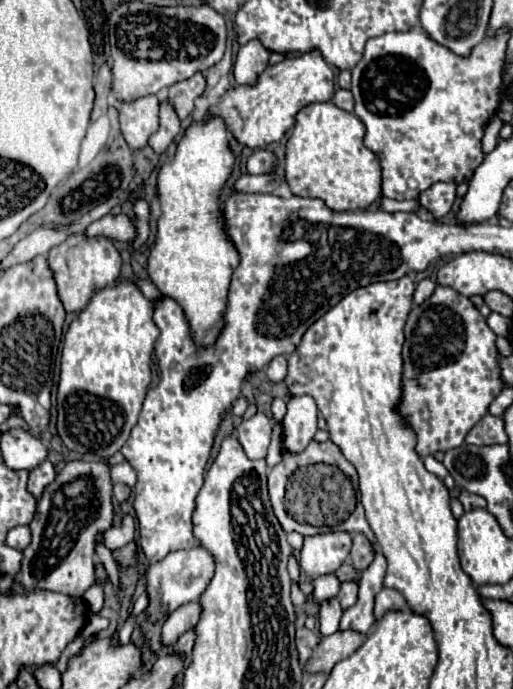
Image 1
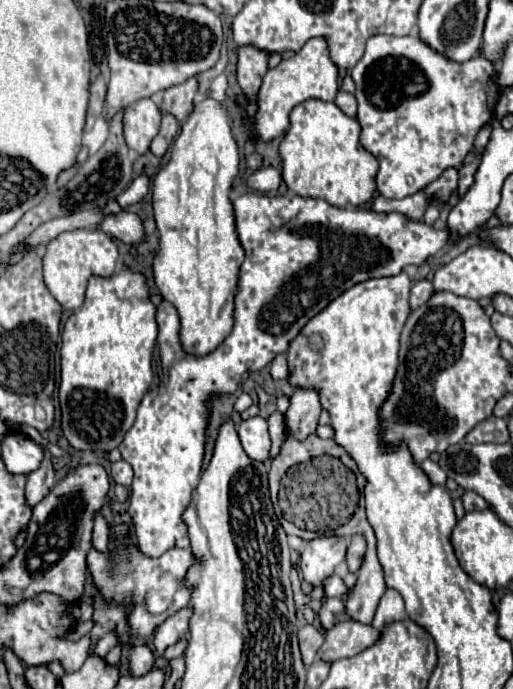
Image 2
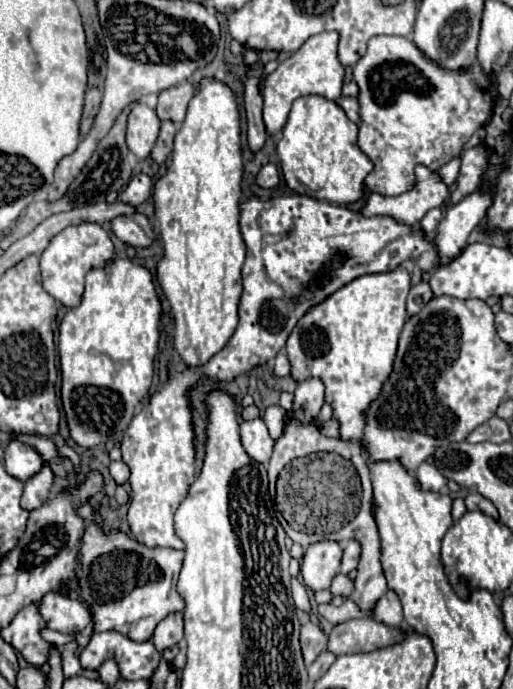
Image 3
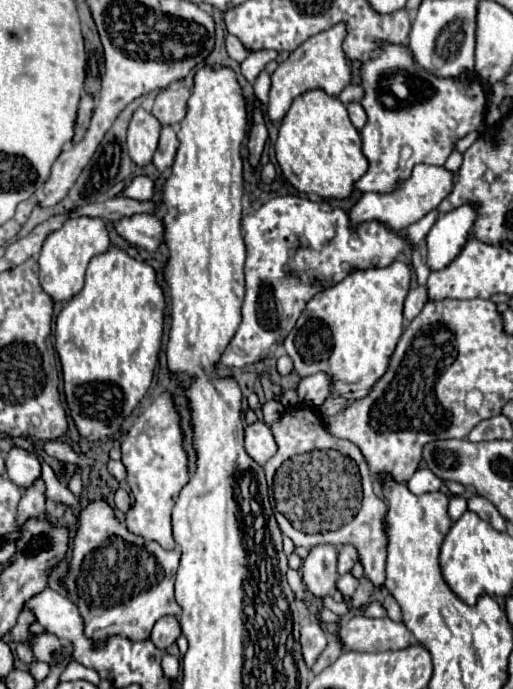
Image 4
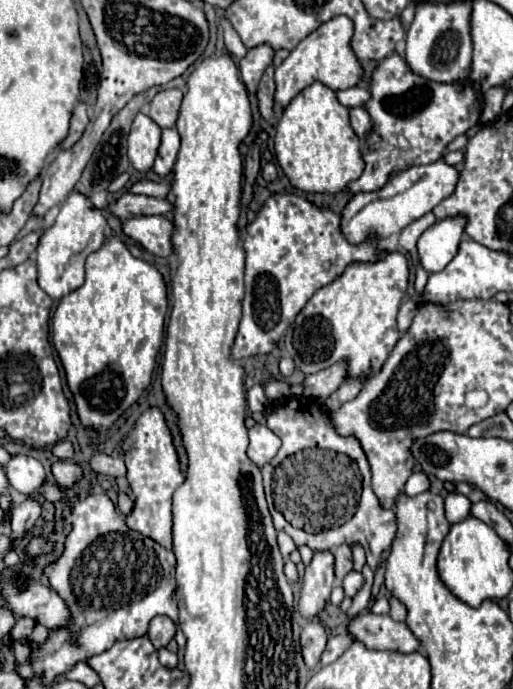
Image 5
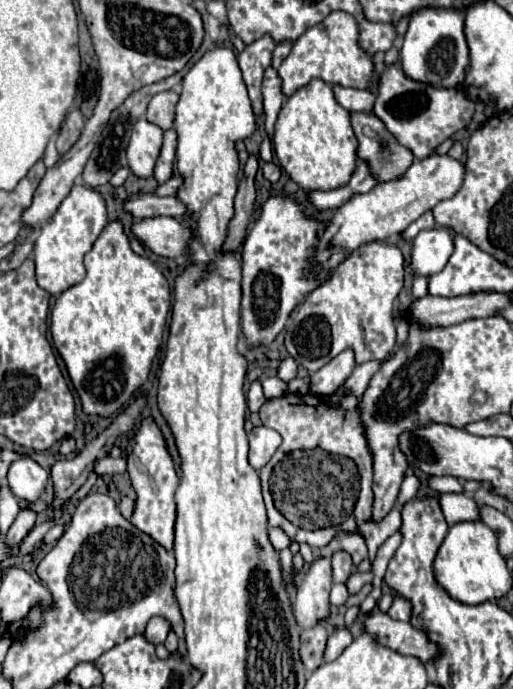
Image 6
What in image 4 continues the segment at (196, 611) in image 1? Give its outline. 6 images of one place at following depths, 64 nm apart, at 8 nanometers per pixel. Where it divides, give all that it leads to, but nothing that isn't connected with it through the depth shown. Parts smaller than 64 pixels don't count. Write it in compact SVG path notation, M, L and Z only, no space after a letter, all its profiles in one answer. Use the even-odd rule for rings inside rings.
M164 616L160 618L154 628L152 628L152 634L150 634L150 640L154 642L156 648L160 650L166 650L170 644L176 642L176 638L180 636L180 622L174 618L174 616Z

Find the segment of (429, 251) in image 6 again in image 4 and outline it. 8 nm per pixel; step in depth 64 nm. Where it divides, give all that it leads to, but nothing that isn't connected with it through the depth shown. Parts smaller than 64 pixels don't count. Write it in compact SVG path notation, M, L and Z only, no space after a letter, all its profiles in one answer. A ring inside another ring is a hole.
M464 204L436 220L426 236L426 264L430 270L442 270L460 254L474 220L476 210L470 204Z

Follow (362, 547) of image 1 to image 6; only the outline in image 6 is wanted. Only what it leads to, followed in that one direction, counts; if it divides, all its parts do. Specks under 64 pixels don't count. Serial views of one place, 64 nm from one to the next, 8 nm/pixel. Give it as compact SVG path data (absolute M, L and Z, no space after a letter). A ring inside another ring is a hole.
M334 552L332 554L332 580L334 582L346 582L348 576L352 574L354 564L352 558L348 556L348 552Z

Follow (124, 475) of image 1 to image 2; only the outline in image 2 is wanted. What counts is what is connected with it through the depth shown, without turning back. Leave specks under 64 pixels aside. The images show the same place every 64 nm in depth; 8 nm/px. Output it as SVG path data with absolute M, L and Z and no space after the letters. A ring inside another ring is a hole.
M120 460L120 462L114 462L114 464L112 464L110 476L114 478L114 482L116 482L116 484L130 486L130 484L132 484L132 476L134 476L134 472L132 472L132 468L130 468L130 464L128 464L128 462Z

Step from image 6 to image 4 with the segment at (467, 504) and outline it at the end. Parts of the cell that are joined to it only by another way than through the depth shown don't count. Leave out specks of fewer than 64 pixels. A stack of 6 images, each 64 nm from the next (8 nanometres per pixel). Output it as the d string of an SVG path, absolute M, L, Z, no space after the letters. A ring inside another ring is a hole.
M450 496L448 504L448 516L452 522L456 522L466 512L466 498L464 496Z

